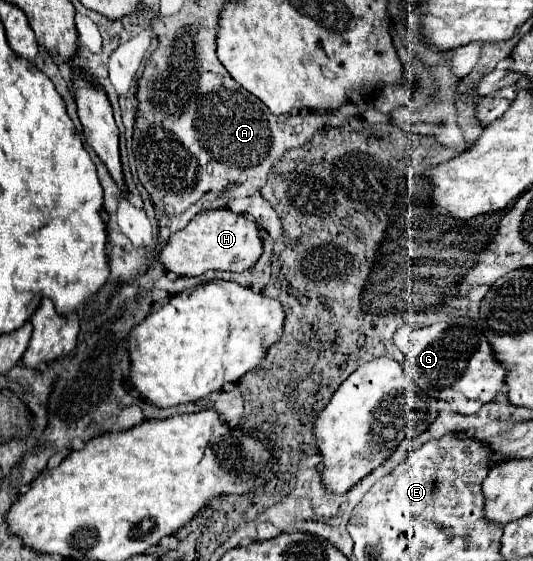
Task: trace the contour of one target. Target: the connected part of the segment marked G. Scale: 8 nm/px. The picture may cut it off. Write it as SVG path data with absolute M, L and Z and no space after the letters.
M458 318L426 328L404 326L394 334L396 346L404 352L404 372L430 398L446 400L458 414L476 414L504 388L506 370L494 360L492 348L474 320Z

